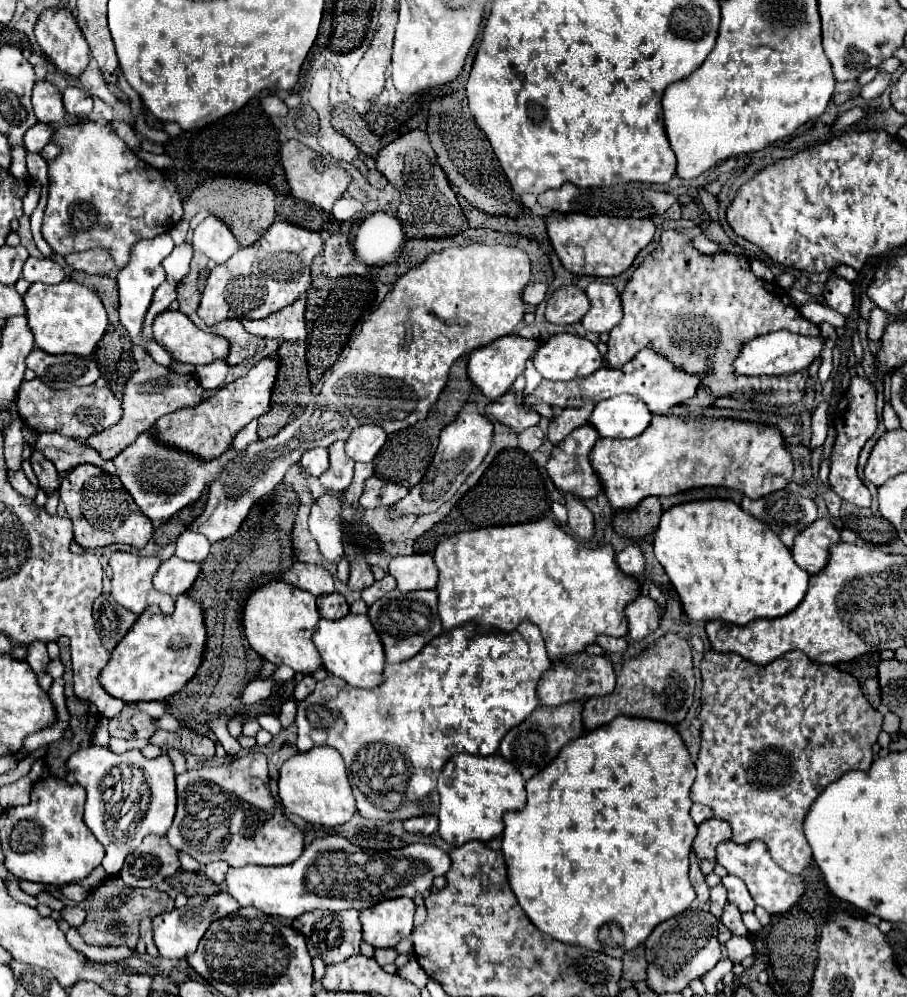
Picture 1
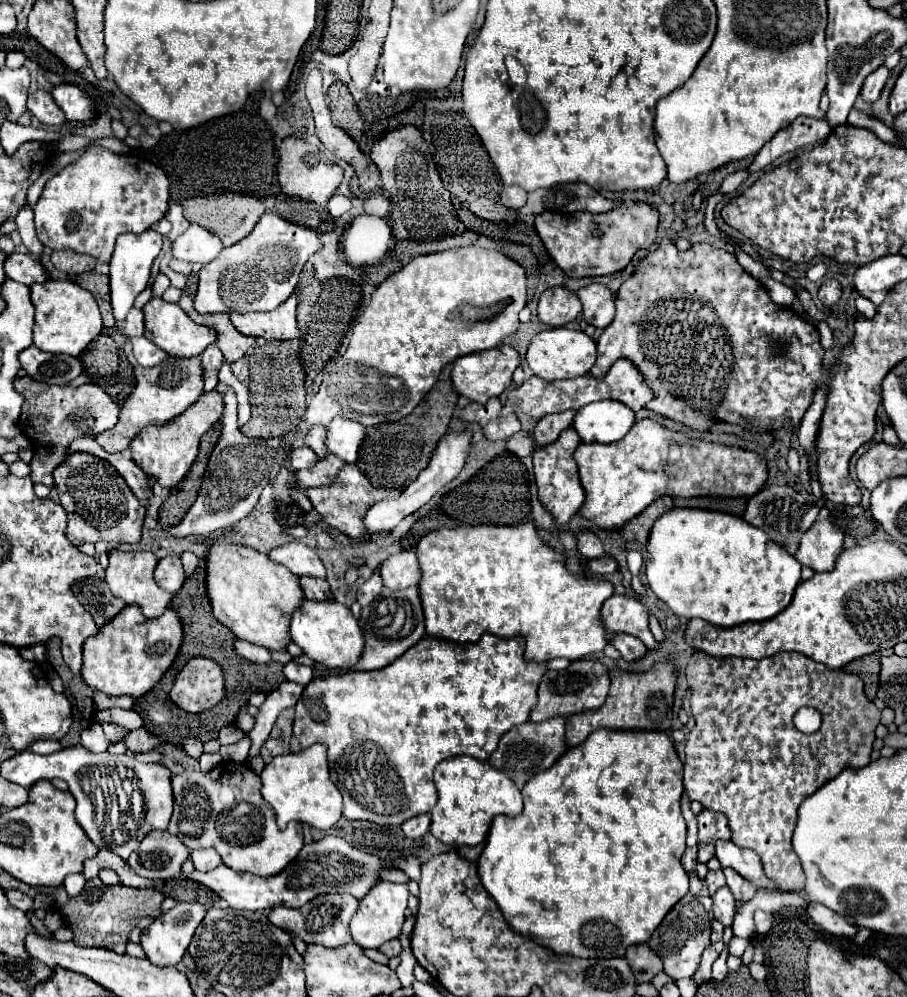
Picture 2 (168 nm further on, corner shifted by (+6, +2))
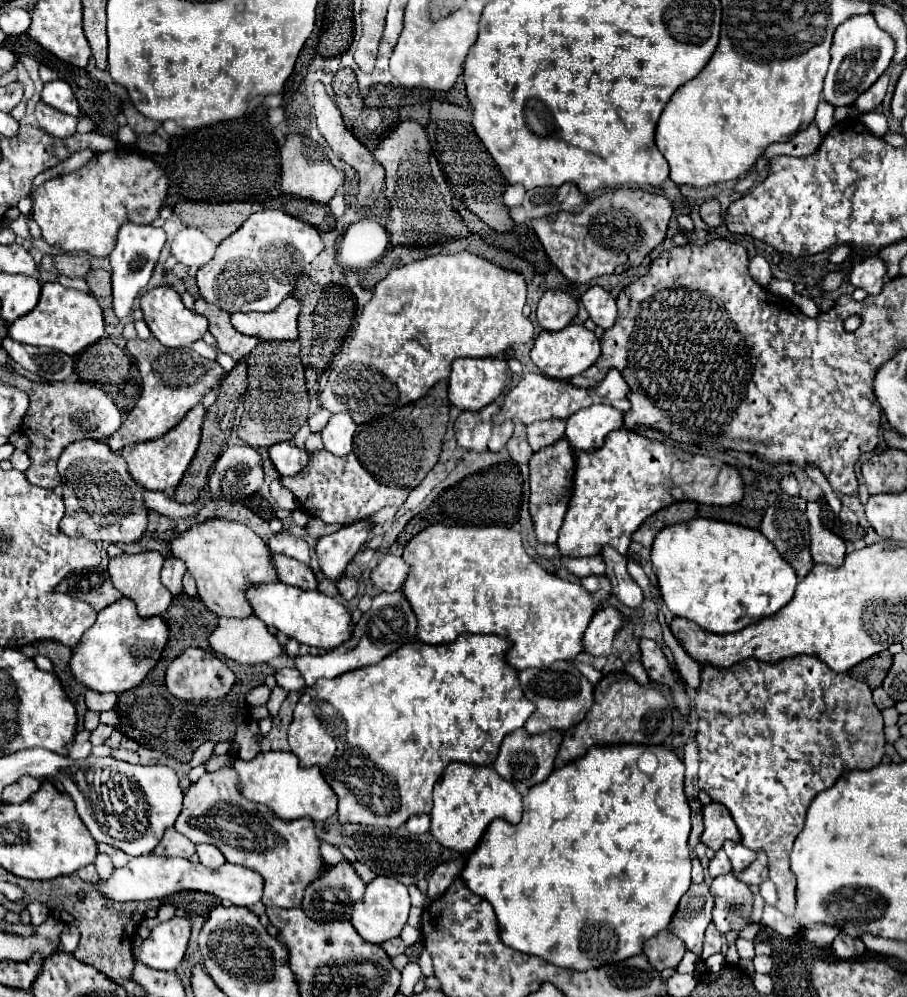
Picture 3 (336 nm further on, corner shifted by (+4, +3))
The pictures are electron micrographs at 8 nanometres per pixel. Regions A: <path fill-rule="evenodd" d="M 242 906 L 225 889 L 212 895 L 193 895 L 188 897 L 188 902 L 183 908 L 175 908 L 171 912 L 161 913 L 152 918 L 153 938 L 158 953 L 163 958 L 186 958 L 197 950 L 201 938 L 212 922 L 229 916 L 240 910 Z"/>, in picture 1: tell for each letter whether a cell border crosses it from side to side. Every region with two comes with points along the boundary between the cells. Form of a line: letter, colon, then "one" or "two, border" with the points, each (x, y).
A: one

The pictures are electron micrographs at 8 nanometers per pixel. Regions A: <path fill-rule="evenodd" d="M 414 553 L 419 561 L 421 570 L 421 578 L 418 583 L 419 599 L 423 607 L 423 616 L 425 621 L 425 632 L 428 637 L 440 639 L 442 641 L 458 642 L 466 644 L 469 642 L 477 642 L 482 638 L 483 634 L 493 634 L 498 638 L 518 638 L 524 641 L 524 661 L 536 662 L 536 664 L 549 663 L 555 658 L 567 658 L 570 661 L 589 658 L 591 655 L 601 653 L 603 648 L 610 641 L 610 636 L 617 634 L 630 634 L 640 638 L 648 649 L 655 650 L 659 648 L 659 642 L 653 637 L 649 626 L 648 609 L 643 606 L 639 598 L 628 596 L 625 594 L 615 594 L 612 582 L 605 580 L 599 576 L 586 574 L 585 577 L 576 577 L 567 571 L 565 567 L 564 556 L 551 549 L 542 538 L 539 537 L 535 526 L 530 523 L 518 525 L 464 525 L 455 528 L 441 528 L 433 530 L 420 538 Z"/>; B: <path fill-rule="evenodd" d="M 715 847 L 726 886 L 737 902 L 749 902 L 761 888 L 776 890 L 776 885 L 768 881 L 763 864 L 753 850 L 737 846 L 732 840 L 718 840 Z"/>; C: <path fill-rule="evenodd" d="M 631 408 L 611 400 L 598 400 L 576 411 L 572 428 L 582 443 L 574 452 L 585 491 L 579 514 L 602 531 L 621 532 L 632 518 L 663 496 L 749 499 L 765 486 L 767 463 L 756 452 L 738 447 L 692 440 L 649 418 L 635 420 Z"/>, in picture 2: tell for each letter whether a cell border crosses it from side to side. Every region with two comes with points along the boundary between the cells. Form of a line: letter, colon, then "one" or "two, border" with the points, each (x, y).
A: two, border (614, 593), (602, 604), (599, 610), (602, 628), (608, 641)
B: two, border (722, 868), (731, 867), (735, 869), (749, 879), (757, 889)
C: two, border (635, 420), (628, 432), (613, 442), (582, 442)

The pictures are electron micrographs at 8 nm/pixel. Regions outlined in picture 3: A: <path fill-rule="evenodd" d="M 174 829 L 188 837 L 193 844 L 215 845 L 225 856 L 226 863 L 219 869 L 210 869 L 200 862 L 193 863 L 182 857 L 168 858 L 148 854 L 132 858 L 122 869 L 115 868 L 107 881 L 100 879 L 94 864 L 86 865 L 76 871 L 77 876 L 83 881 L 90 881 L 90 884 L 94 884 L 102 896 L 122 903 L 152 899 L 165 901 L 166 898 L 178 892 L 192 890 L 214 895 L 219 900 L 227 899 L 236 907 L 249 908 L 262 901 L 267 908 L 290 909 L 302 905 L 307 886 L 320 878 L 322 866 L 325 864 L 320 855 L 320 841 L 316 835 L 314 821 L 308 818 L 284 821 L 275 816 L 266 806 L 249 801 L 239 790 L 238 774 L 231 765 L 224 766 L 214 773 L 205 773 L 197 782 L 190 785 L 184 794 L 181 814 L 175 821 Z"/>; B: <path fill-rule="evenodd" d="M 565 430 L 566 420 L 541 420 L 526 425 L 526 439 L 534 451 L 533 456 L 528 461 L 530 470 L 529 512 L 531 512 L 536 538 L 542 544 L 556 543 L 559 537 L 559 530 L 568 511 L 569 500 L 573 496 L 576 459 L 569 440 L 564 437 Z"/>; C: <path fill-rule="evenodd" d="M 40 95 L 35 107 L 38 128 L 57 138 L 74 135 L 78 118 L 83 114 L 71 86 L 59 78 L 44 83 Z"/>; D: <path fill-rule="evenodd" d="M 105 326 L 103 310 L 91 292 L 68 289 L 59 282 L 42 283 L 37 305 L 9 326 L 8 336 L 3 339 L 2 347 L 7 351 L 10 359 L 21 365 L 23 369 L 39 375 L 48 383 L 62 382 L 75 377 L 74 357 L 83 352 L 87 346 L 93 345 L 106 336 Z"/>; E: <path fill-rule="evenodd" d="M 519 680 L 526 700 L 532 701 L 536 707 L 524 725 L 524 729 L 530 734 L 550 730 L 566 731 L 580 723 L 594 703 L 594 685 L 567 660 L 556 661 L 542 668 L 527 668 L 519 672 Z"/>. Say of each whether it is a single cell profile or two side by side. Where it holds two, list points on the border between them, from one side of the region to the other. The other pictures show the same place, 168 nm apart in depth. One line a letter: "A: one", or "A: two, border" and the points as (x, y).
A: two, border (226, 862), (239, 863), (260, 874), (263, 879), (262, 900)
B: two, border (563, 435), (559, 440), (534, 452)
C: two, border (40, 101), (43, 100), (50, 106), (77, 118)
D: two, border (8, 335), (19, 342), (53, 348), (69, 354), (73, 358)
E: one

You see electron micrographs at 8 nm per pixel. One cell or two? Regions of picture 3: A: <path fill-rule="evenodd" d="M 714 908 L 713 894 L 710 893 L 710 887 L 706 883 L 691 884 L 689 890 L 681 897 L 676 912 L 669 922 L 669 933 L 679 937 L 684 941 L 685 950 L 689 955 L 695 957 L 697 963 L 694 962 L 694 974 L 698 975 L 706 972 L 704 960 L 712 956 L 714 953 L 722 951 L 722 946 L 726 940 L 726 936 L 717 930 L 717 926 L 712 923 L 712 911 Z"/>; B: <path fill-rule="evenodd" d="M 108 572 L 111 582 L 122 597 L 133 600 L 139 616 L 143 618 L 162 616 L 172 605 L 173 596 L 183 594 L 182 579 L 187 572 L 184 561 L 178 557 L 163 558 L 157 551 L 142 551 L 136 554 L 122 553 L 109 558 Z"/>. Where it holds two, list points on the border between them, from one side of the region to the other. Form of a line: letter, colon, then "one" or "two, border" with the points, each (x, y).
A: two, border (711, 923), (704, 931), (700, 953), (703, 960)
B: two, border (165, 558), (159, 571), (159, 579), (172, 596)

